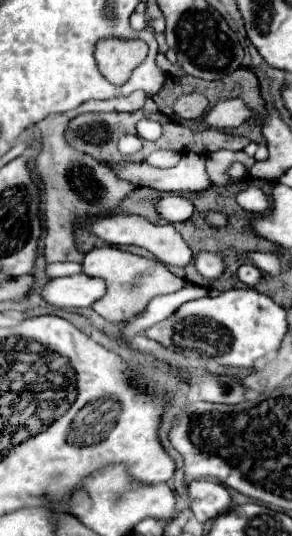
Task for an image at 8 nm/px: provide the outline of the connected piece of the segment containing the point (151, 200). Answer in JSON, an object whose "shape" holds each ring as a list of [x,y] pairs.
{"shape":[[[138,187],[134,189],[130,195],[126,195],[120,203],[120,211],[124,213],[136,213],[142,215],[144,219],[148,219],[150,223],[156,225],[164,225],[164,219],[160,219],[156,215],[156,201],[160,199],[160,193],[156,189],[148,189],[148,187]]]}

